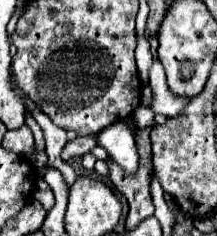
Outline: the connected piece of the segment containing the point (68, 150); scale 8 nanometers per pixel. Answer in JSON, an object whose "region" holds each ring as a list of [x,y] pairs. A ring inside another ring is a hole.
{"region":[[[78,136],[74,140],[68,142],[68,146],[62,150],[62,160],[68,160],[68,158],[74,158],[74,156],[82,156],[91,152],[95,147],[96,137],[95,136]]]}

